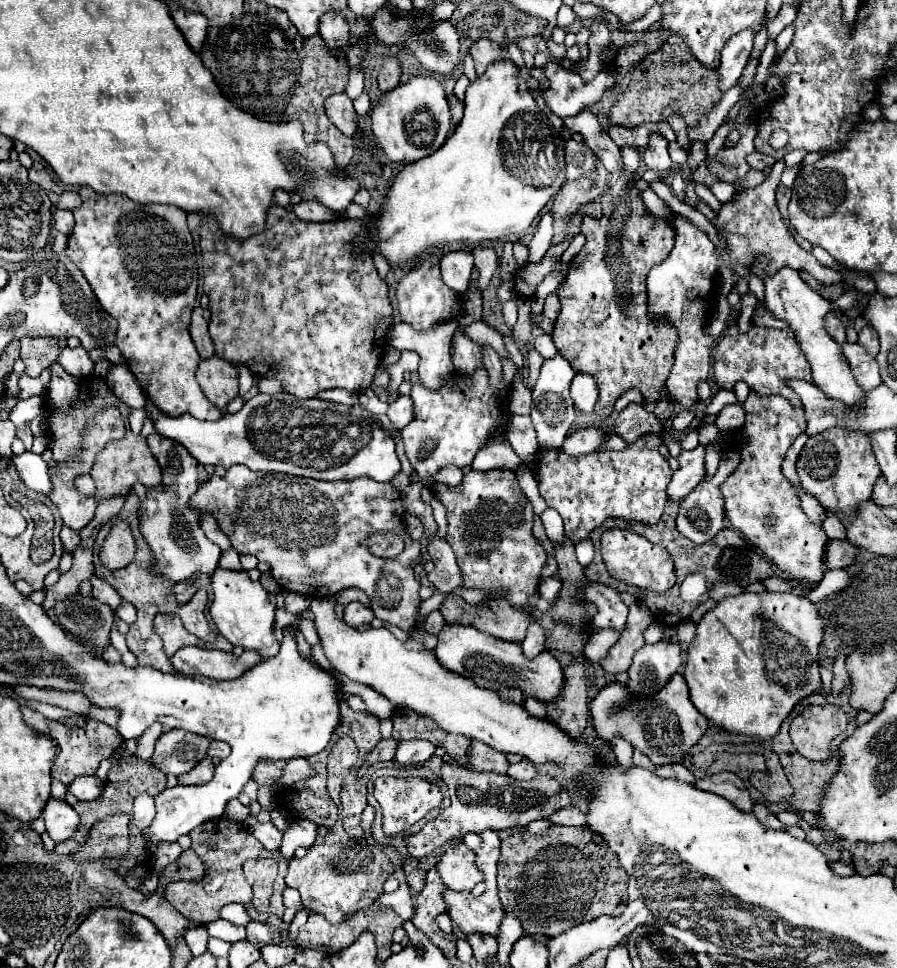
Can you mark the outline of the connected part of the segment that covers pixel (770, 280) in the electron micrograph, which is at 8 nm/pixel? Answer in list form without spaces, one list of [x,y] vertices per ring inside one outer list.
[[[781,267],[775,275],[769,275],[763,279],[765,283],[765,305],[767,309],[777,317],[777,319],[783,319],[789,323],[789,327],[793,329],[793,333],[797,335],[797,341],[801,345],[801,349],[805,351],[805,357],[809,359],[811,363],[811,369],[813,369],[813,379],[815,379],[815,385],[831,399],[839,399],[843,401],[845,405],[857,409],[857,403],[861,401],[861,397],[865,395],[861,391],[861,387],[857,387],[855,379],[853,379],[853,373],[849,369],[849,363],[845,361],[842,350],[839,349],[839,345],[827,335],[825,327],[823,327],[823,319],[825,315],[833,309],[838,308],[842,311],[854,308],[858,303],[856,289],[850,288],[843,295],[841,295],[833,303],[823,299],[819,293],[815,293],[801,277],[799,277],[799,271],[791,269],[791,267]]]

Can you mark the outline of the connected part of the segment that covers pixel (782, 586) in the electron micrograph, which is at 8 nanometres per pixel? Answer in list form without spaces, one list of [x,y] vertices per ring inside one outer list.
[[[775,575],[764,580],[762,583],[768,591],[772,592],[790,592],[793,590],[793,586],[789,582]]]

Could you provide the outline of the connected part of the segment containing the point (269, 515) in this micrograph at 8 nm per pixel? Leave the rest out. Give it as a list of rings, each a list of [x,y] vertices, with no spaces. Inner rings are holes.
[[[235,465],[235,487],[227,477],[213,475],[193,495],[193,505],[217,519],[237,553],[251,553],[269,563],[275,581],[283,589],[325,597],[355,587],[369,595],[371,611],[377,619],[405,633],[415,629],[421,583],[415,579],[413,569],[421,557],[421,545],[407,535],[405,525],[401,529],[405,509],[393,483],[377,483],[365,477],[327,483],[285,473],[257,475],[247,467]],[[377,531],[401,535],[405,541],[403,553],[393,559],[375,557],[365,541]]]

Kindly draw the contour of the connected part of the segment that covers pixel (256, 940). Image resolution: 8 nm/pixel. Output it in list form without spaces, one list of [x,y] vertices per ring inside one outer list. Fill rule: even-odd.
[[[251,920],[246,925],[247,937],[257,949],[265,945],[277,945],[281,941],[279,932],[274,932],[272,927],[266,923]]]

